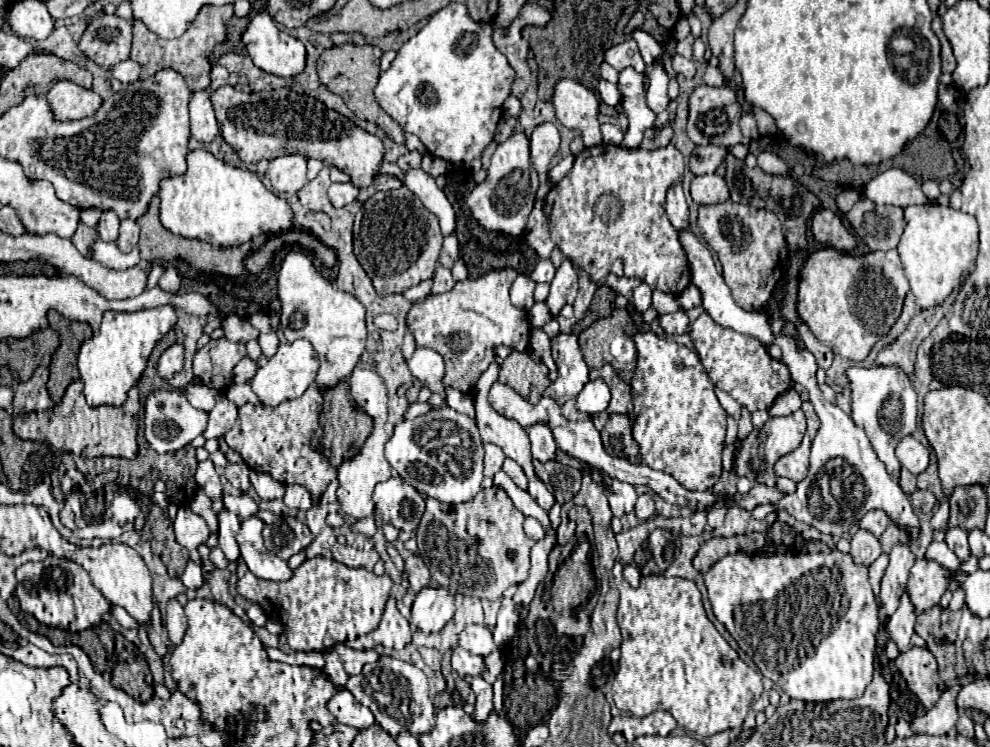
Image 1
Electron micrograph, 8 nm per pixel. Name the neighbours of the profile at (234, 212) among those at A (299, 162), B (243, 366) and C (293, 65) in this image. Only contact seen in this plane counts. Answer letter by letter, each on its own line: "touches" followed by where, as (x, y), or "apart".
A: touches (274, 191)
B: apart
C: apart

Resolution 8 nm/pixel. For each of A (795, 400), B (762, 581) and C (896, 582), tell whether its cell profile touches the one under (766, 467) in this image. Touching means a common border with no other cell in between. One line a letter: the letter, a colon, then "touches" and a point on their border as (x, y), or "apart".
A: touches (786, 415)
B: apart
C: apart

